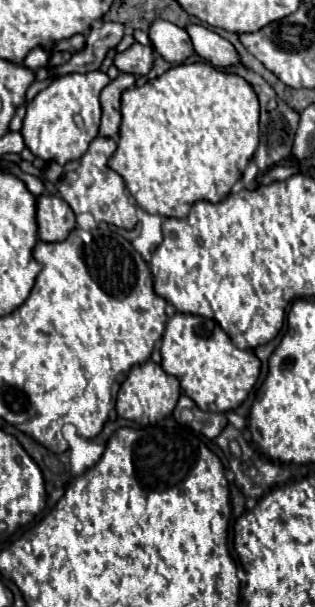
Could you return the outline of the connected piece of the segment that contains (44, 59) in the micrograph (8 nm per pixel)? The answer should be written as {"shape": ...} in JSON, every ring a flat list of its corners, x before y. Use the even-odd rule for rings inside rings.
{"shape":[[36,47,36,51,30,51,28,53,28,57,24,59,24,67,28,67,28,69,38,69,38,67,46,67,46,63,48,63,48,55,50,55,50,51,44,51,42,47]]}

